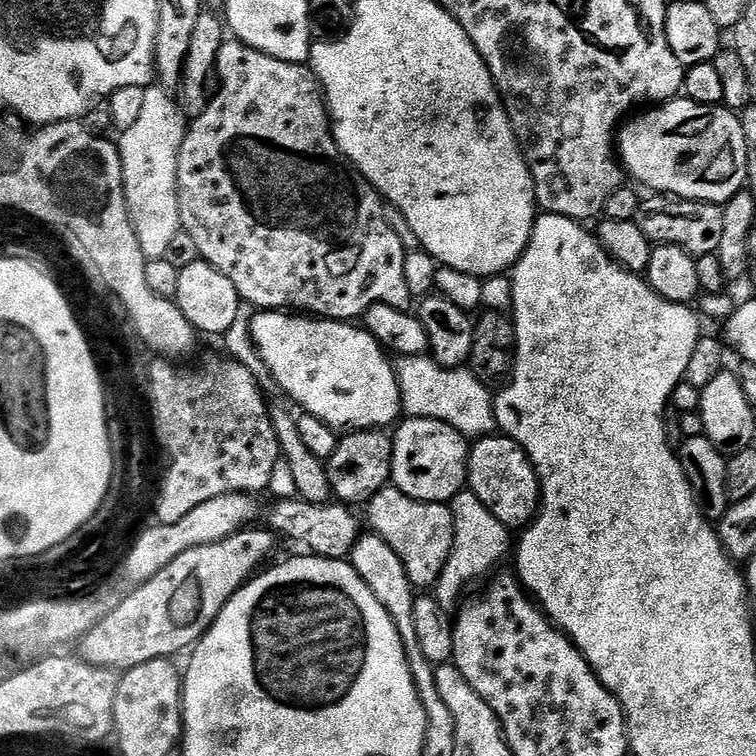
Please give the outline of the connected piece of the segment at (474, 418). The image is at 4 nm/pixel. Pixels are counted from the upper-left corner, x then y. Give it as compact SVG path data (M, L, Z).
M428 354L401 356L394 367L400 387L400 407L405 417L446 422L472 442L497 431L493 393L488 393L491 392L489 385L483 384L467 367L443 368Z

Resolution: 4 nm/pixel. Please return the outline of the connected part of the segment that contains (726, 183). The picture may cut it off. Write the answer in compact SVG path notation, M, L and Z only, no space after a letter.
M677 98L645 112L645 116L633 115L618 132L618 159L641 189L652 188L648 190L678 200L723 206L745 187L748 171L744 121L732 109Z

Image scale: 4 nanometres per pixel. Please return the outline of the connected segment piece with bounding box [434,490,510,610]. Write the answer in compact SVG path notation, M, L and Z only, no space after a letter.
M470 490L459 492L450 501L450 507L454 524L454 546L450 550L450 558L446 558L446 566L438 578L434 595L441 606L452 610L465 599L464 591L475 580L483 581L499 569L496 567L503 562L504 555L507 552L509 555L510 552L510 530L502 526L502 522L498 522L498 518L494 518L494 514L490 514L490 510L486 510L486 506L482 506L482 502L478 502L478 498Z

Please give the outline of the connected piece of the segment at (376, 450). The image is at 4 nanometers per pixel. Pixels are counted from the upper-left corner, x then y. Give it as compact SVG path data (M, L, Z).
M384 430L341 435L326 467L332 496L339 503L349 506L367 505L374 494L378 494L378 490L389 487L392 479L392 436Z

